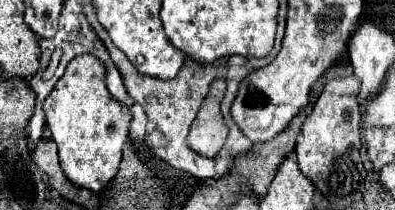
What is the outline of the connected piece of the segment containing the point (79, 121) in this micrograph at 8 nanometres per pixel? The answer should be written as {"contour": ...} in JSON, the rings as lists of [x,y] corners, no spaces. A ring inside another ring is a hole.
{"contour":[[[76,56],[54,90],[44,100],[46,124],[58,144],[60,166],[68,180],[80,188],[100,192],[118,172],[122,148],[128,142],[132,114],[106,88],[106,68],[96,56]]]}

